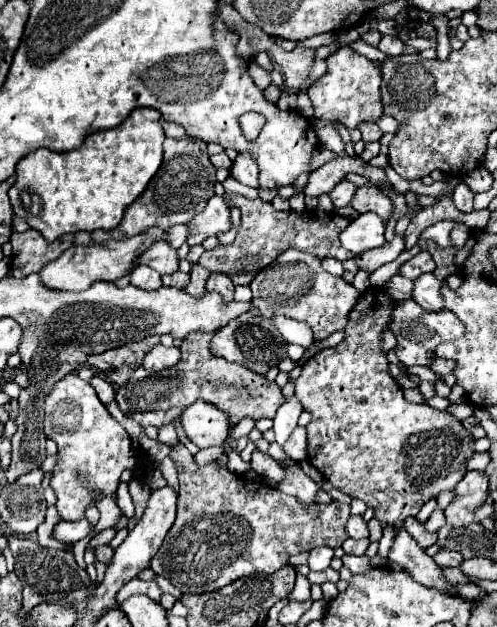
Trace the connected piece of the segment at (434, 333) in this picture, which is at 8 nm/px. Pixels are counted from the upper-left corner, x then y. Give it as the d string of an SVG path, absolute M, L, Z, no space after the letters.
M408 299L408 301L398 303L398 307L394 311L394 323L390 325L390 331L398 339L396 357L402 365L406 365L406 367L426 365L426 367L430 367L432 361L436 359L436 347L440 343L460 339L466 333L466 327L462 325L462 321L452 311L430 313L430 311L424 311L416 301Z

